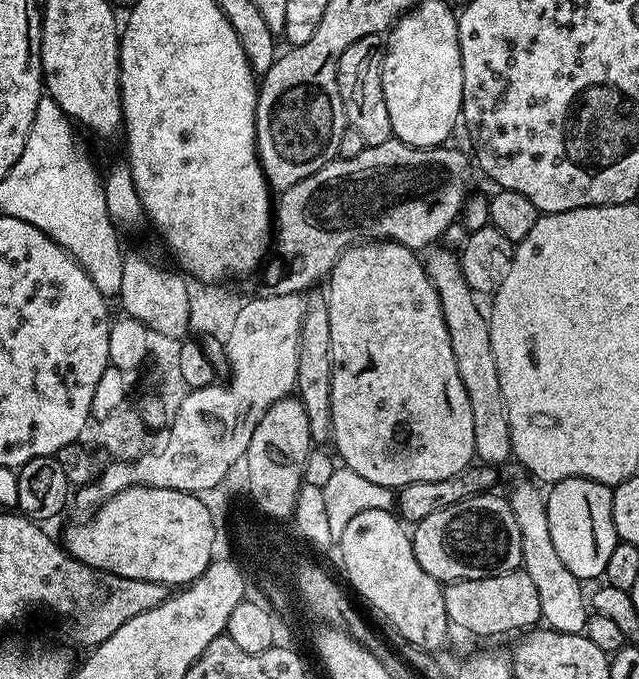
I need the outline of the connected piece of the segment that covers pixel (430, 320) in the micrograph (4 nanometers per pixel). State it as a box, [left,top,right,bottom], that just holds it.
[326,240,476,490]

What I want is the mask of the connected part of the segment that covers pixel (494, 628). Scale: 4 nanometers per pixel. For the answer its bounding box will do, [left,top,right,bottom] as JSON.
[443,570,541,636]

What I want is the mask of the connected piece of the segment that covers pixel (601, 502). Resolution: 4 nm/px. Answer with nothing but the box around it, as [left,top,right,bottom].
[547,478,618,581]

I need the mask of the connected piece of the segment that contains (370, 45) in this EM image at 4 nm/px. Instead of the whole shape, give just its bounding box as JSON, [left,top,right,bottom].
[336,35,393,148]

